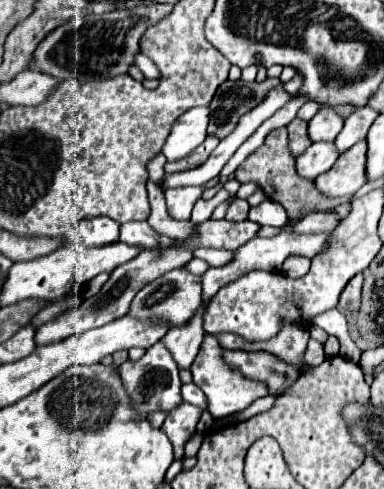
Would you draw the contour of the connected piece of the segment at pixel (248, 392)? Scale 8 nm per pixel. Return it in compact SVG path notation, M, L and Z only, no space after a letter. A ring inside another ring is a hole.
M212 336L204 338L204 342L200 346L200 352L194 360L194 366L190 366L190 370L192 370L194 384L198 388L202 388L202 392L206 394L208 410L214 418L224 418L228 414L240 412L246 406L250 406L256 398L266 396L266 386L264 384L246 380L246 378L242 378L242 374L236 374L236 370L232 370L230 366L224 366L224 362L220 358L220 344Z

